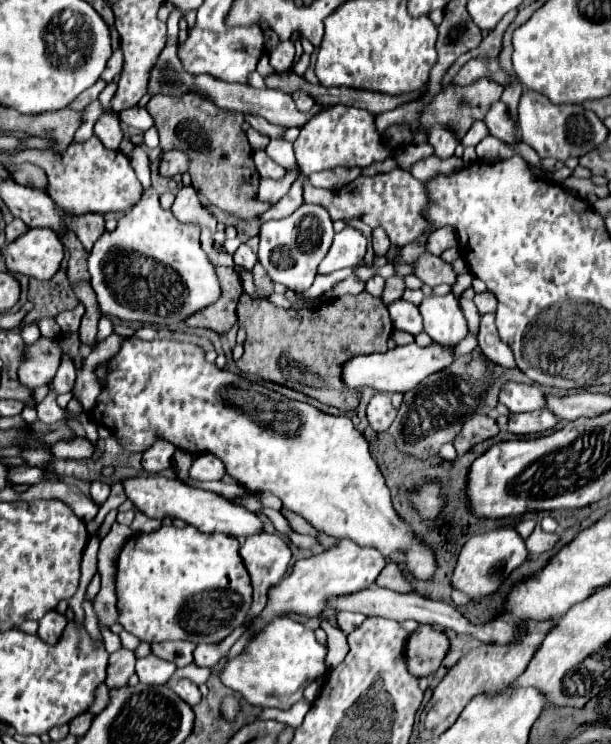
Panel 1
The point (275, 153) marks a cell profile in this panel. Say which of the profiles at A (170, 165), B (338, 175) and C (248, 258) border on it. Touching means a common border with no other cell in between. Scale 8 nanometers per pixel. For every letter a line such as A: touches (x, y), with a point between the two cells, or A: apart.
A: apart
B: apart
C: apart

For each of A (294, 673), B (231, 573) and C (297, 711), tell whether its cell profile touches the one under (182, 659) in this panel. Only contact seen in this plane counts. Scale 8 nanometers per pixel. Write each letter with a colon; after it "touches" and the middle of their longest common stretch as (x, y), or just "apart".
A: apart
B: touches (174, 640)
C: apart

